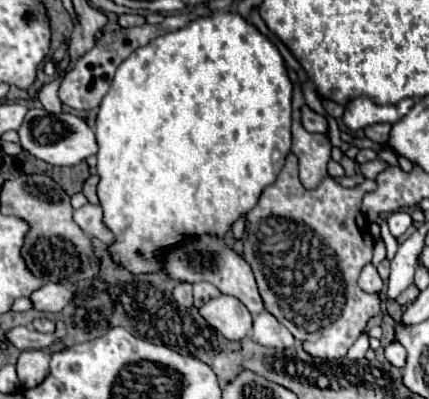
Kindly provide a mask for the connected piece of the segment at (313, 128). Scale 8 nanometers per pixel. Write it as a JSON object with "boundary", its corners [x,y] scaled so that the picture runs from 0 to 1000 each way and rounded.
{"boundary":[[[718,266],[704,271],[704,311],[709,311],[709,321],[718,331],[746,331],[746,336],[760,336],[765,331],[765,301],[760,301],[760,291],[737,286]]]}

